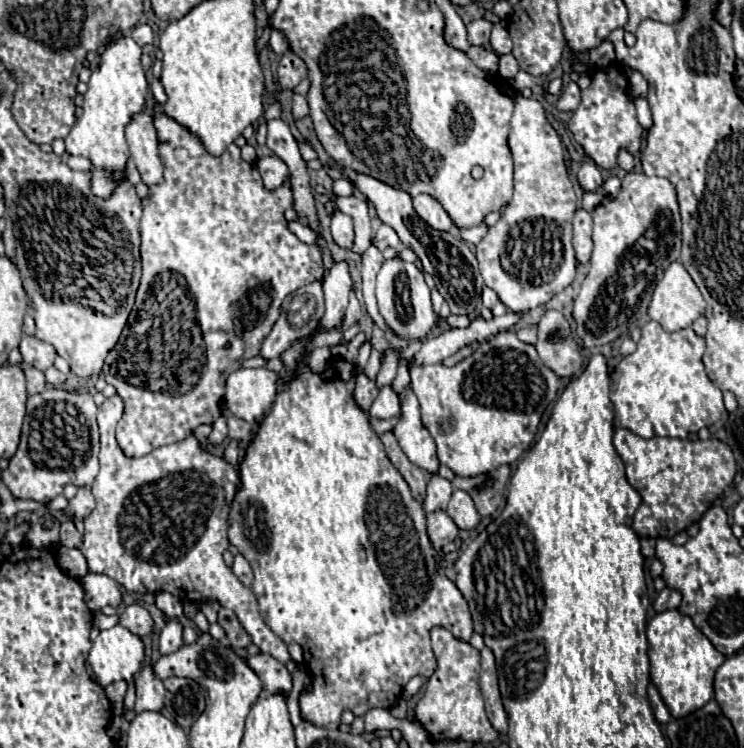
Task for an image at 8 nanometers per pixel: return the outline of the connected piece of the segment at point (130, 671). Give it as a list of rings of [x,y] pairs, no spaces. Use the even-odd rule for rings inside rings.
[[[114,625],[108,631],[100,631],[92,643],[88,655],[88,667],[98,685],[108,687],[114,681],[130,681],[134,673],[142,669],[144,643],[138,635],[126,631],[122,625]]]

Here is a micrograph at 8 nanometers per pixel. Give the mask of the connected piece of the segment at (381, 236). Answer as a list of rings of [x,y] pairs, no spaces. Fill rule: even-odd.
[[[382,225],[382,227],[376,231],[376,235],[374,235],[374,245],[376,245],[380,251],[384,251],[386,247],[400,247],[402,243],[400,243],[400,239],[398,239],[398,235],[396,235],[396,231],[394,231],[392,227]]]

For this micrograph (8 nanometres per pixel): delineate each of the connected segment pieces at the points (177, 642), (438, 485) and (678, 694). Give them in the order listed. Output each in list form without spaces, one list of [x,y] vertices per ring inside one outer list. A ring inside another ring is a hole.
[[[172,619],[166,623],[166,627],[160,633],[160,655],[170,655],[182,647],[182,625]]]
[[[438,473],[432,475],[432,479],[428,481],[428,493],[426,493],[426,501],[424,501],[424,511],[430,513],[430,511],[438,511],[438,509],[444,509],[452,497],[452,491],[454,491],[454,485],[440,477]]]
[[[670,609],[656,613],[647,624],[648,659],[650,659],[650,679],[660,691],[672,717],[688,715],[698,707],[704,707],[714,697],[714,673],[722,665],[724,655],[698,631],[690,617],[680,615],[680,611]]]

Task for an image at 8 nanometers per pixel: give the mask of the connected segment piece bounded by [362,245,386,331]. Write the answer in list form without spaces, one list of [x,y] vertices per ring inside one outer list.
[[[370,245],[364,255],[362,255],[362,293],[364,293],[364,303],[366,303],[366,309],[368,309],[368,315],[372,317],[372,321],[386,331],[386,325],[384,325],[384,319],[380,317],[378,309],[376,309],[376,297],[374,297],[374,285],[376,285],[376,273],[378,269],[382,267],[384,263],[384,257],[382,253]]]

